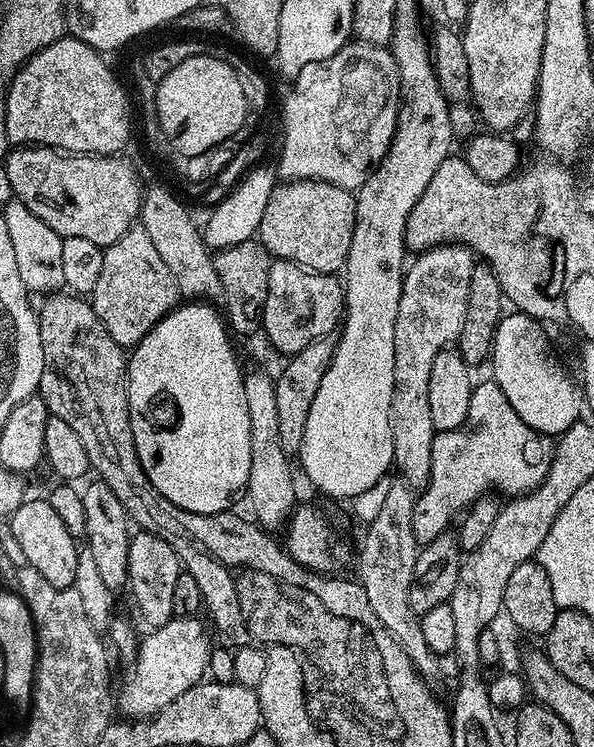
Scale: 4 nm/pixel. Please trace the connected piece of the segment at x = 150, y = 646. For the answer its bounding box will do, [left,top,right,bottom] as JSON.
[118,616,213,720]

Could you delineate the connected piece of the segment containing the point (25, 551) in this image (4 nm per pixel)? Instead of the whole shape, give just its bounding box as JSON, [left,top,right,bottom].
[10,499,81,588]

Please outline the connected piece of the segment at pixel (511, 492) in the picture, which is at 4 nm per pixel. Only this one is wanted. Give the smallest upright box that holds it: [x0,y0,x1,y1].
[413,378,556,546]

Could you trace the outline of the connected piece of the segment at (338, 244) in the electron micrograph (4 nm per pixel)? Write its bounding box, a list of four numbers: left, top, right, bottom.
[258,180,356,274]

